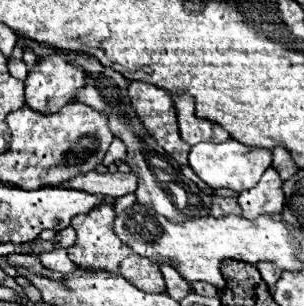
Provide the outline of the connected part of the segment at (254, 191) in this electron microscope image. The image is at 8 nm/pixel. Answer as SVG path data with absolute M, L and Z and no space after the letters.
M268 168L260 182L238 194L238 204L242 208L242 216L252 220L260 214L280 214L284 206L282 180L274 168Z

